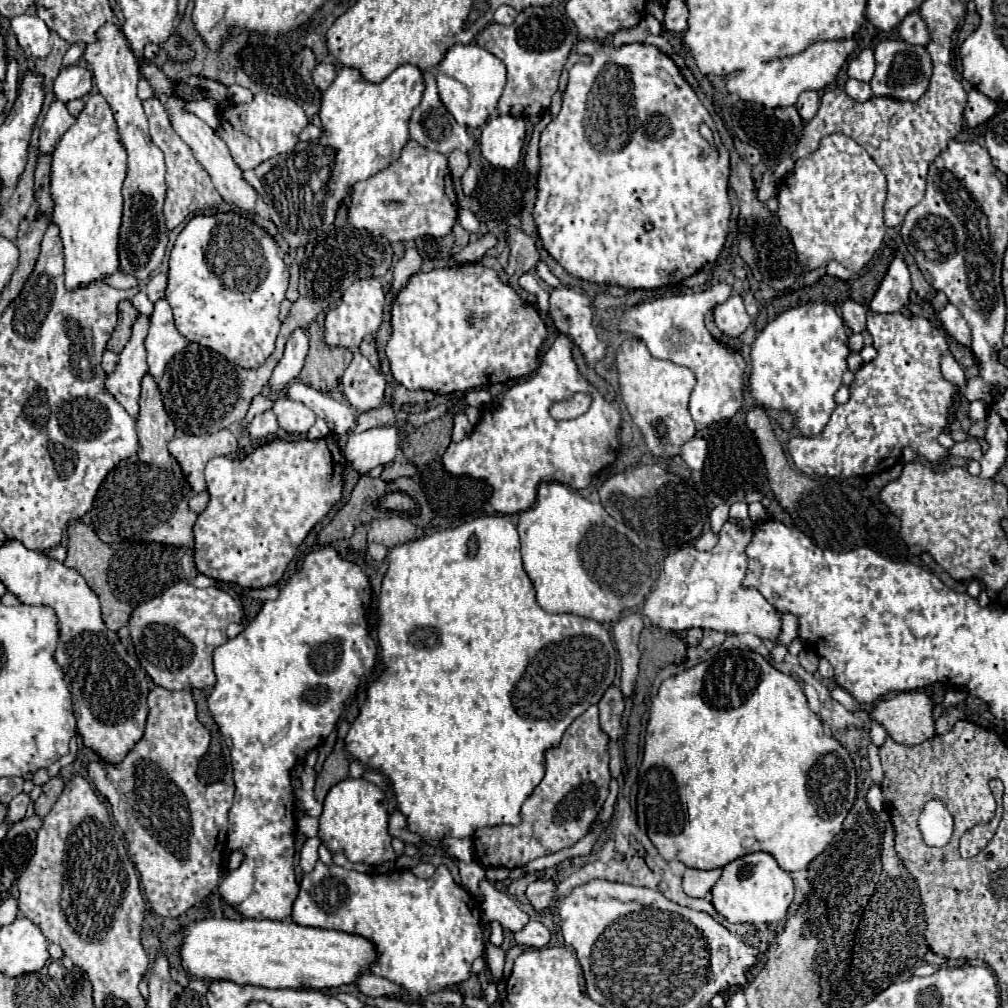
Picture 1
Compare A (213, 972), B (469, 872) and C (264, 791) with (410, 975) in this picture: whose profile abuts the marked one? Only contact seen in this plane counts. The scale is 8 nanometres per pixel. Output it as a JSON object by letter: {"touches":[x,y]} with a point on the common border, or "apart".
{"A":{"touches":[344,932]},"B":{"touches":[467,891]},"C":{"touches":[294,901]}}

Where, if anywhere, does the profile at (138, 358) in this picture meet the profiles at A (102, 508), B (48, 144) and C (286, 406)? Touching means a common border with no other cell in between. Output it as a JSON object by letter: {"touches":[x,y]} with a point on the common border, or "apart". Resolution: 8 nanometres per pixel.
{"A":{"touches":[139,394]},"B":"apart","C":"apart"}

